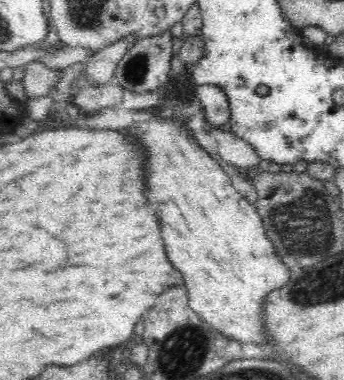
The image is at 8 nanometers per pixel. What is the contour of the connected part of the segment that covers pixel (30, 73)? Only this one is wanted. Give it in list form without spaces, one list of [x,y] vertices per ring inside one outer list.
[[[38,60],[30,62],[26,66],[23,77],[23,87],[26,91],[23,106],[27,106],[26,100],[46,96],[54,85],[60,80],[60,69],[52,70]]]

